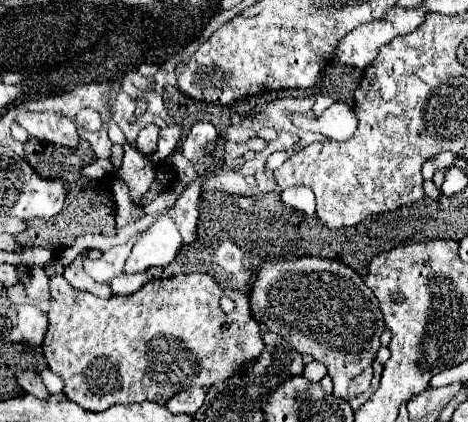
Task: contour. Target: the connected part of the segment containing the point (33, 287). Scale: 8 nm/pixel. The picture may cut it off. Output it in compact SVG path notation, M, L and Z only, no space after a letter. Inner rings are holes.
M16 265L18 269L18 281L24 285L26 295L36 301L50 299L48 289L48 277L40 265Z

